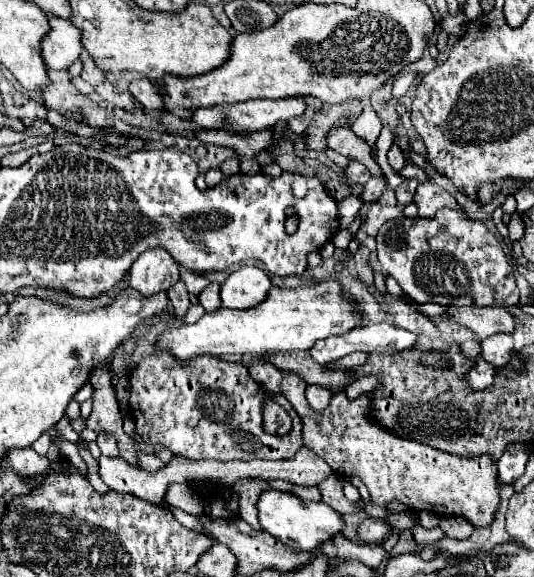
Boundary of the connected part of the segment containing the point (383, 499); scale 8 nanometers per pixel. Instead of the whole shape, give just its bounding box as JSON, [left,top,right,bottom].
[249,363,499,527]

